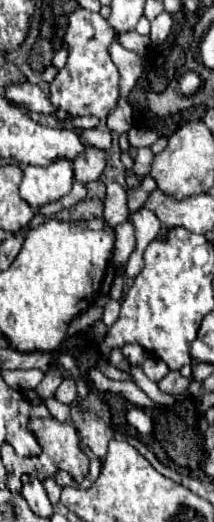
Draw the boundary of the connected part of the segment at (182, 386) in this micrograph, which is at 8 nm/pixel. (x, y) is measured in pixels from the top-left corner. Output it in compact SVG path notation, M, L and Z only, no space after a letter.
M170 372L168 376L164 376L160 382L158 382L158 388L166 394L180 394L182 390L186 390L186 386L190 384L190 380L182 378L180 372Z

